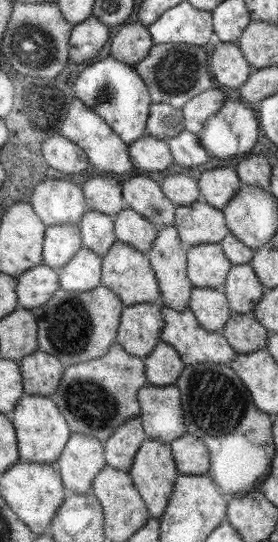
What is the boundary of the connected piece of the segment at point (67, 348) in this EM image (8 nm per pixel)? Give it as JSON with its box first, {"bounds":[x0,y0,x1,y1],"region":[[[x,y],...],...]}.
{"bounds":[34,284,125,365],"region":[[[101,284],[87,292],[73,292],[59,289],[47,304],[34,308],[35,316],[39,316],[38,348],[41,351],[59,357],[63,364],[74,365],[89,362],[105,356],[118,341],[119,327],[122,322],[125,304],[113,290]]]}

